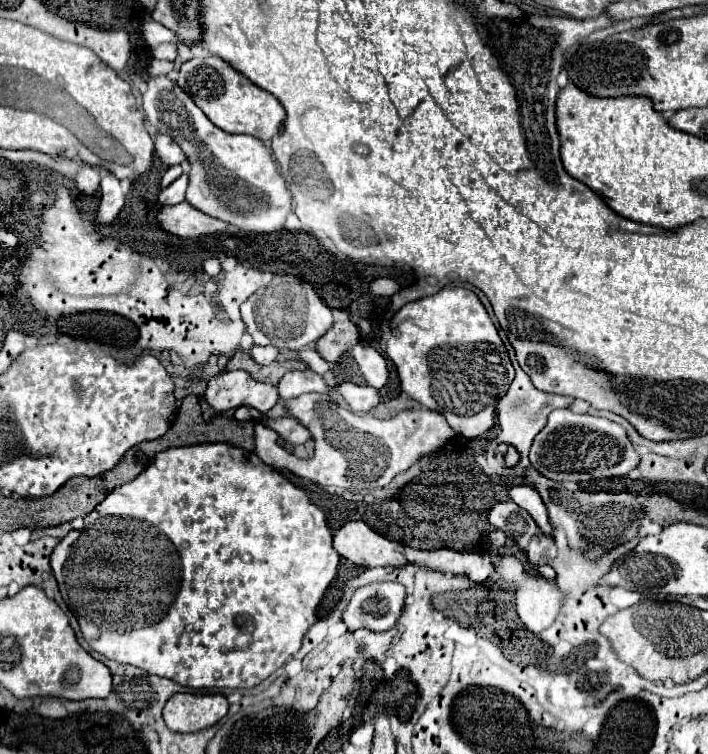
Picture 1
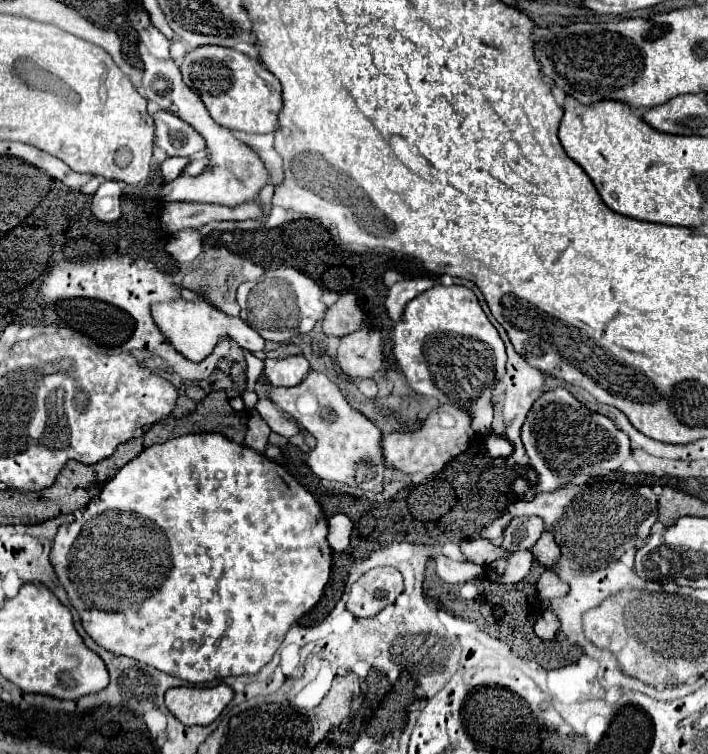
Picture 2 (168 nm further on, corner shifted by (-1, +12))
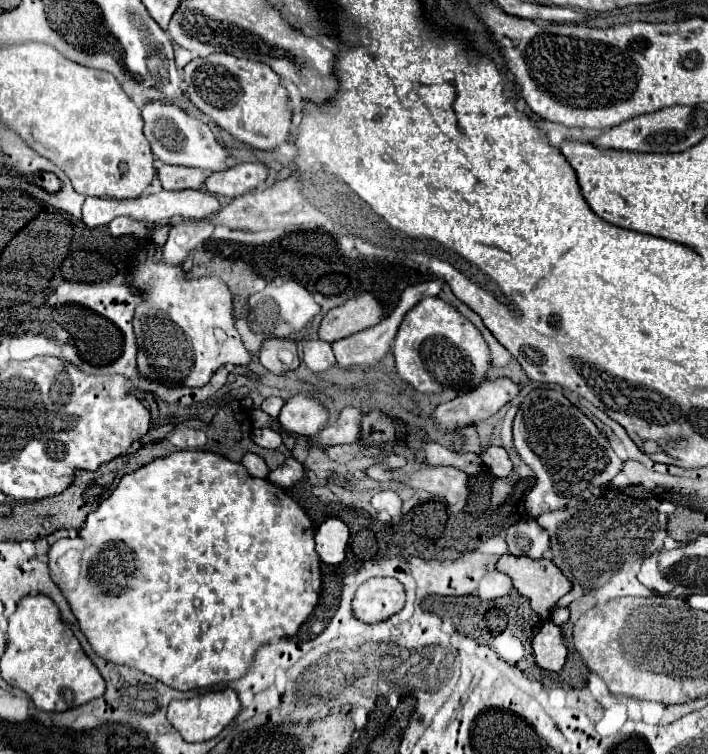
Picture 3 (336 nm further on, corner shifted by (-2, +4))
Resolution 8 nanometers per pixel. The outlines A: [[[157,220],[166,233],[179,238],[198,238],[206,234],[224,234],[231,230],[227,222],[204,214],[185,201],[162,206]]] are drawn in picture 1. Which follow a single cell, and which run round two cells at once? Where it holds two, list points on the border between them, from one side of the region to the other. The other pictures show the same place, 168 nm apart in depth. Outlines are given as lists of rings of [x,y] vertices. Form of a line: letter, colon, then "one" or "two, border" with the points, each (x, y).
A: one

